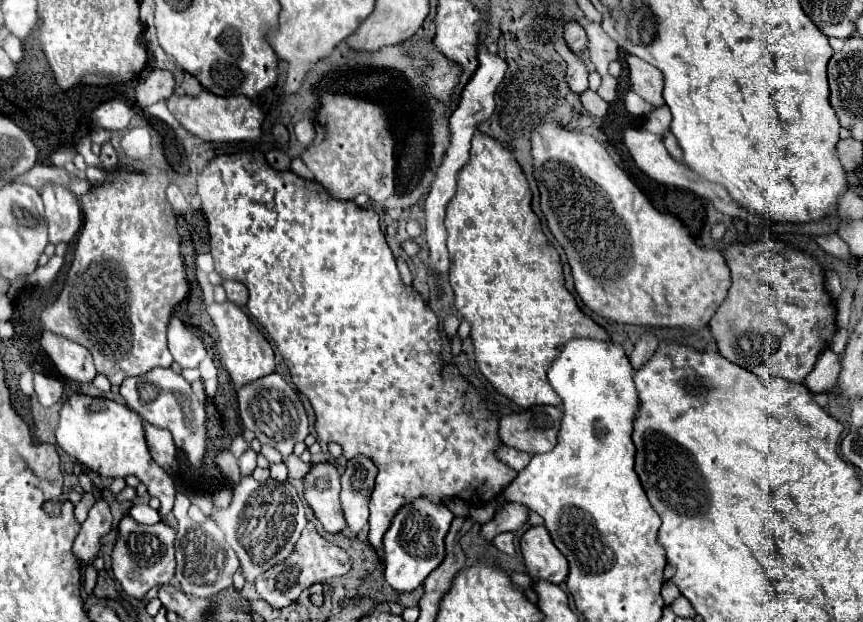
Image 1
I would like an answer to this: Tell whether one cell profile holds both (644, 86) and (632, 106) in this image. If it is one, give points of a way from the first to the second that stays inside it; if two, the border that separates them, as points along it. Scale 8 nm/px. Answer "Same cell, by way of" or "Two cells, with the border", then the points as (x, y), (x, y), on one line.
Two cells, with the border (630, 90), (636, 92), (639, 96), (641, 96), (641, 98), (646, 103), (649, 103), (652, 107), (654, 107)

